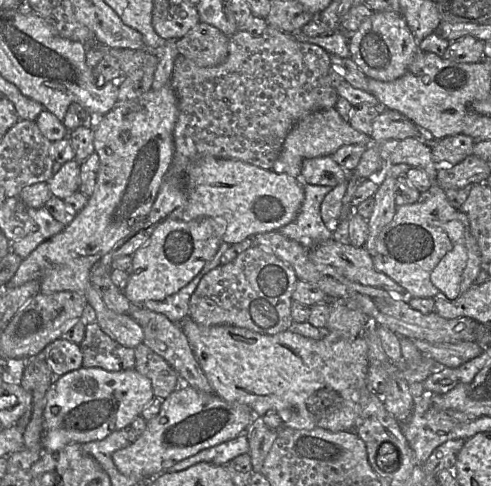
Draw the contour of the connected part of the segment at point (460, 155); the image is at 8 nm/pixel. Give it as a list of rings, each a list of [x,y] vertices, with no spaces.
[[[464,134],[430,141],[431,153],[438,166],[455,165],[473,154],[475,140]]]

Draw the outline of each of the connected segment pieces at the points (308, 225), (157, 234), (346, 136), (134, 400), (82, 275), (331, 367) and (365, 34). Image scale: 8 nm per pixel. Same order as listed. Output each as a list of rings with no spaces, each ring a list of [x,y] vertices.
[[[303,184],[304,199],[296,218],[277,231],[307,249],[332,239],[332,231],[320,215],[321,203],[331,190],[329,186]]]
[[[213,219],[163,220],[155,227],[150,239],[133,253],[123,294],[132,304],[142,304],[150,300],[161,301],[175,294],[213,258],[222,242],[223,232],[224,226],[219,227]]]
[[[336,108],[318,110],[306,115],[291,128],[272,171],[277,174],[285,173],[299,179],[303,160],[331,156],[342,146],[351,144],[369,145],[371,143],[373,141],[370,136],[355,130],[348,121],[342,119]]]
[[[80,367],[61,375],[46,392],[43,413],[43,451],[56,451],[67,443],[102,440],[115,430],[130,426],[154,398],[151,380],[134,368],[107,371]]]
[[[166,84],[158,90],[150,89],[133,100],[117,103],[107,114],[96,117],[94,150],[99,156],[99,169],[92,195],[85,207],[61,232],[42,242],[22,260],[17,271],[4,288],[14,288],[28,281],[37,280],[40,283],[40,293],[49,294],[60,291],[81,293],[85,296],[87,303],[94,308],[96,322],[104,333],[124,347],[135,348],[142,343],[144,337],[142,327],[130,315],[119,314],[107,308],[90,283],[89,276],[93,265],[149,214],[165,174],[172,163],[174,155],[173,132],[177,115],[176,94],[170,84]]]
[[[188,316],[178,324],[213,392],[223,400],[245,404],[255,416],[262,417],[267,411],[274,410],[286,428],[355,431],[360,415],[359,391],[368,386],[368,347],[362,335],[345,338],[336,333],[325,333],[319,340],[301,336],[291,330],[266,335],[231,325],[202,326]]]
[[[373,12],[349,36],[350,58],[367,78],[393,81],[407,71],[417,51],[417,42],[401,13]]]

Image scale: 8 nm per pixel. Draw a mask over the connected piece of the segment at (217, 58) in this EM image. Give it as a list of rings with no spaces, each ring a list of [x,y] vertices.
[[[199,22],[185,36],[176,40],[179,54],[200,67],[222,64],[228,56],[228,45],[228,36],[204,22]]]

